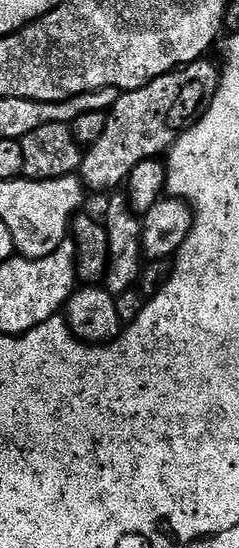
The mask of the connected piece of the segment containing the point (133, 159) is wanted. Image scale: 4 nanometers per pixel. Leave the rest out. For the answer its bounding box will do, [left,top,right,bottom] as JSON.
[80,58,219,193]

